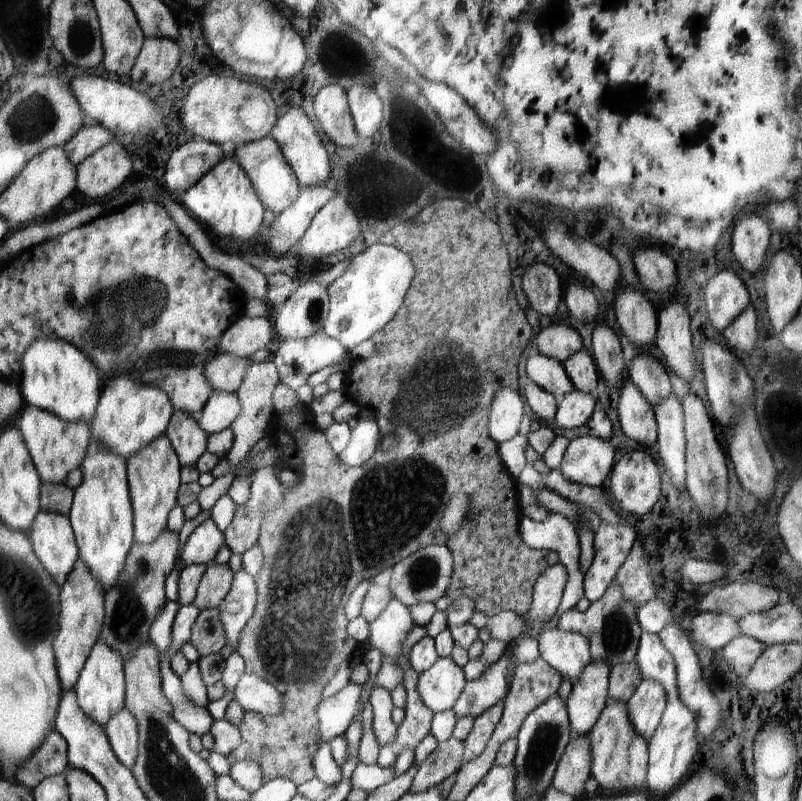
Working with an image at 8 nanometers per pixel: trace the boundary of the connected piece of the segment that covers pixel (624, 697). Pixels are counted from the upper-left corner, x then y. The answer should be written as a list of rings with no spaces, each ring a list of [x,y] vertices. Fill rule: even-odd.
[[[635,662],[610,666],[608,699],[626,702],[642,682],[644,675]]]

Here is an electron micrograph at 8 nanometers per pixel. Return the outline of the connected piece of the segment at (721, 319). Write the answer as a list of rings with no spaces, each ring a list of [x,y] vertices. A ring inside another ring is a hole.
[[[730,270],[718,272],[708,281],[704,300],[712,326],[720,333],[748,306],[744,282]]]

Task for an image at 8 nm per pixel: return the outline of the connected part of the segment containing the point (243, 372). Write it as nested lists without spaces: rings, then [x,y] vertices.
[[[220,352],[207,364],[207,375],[217,391],[238,393],[246,380],[248,367],[251,364],[248,357]]]

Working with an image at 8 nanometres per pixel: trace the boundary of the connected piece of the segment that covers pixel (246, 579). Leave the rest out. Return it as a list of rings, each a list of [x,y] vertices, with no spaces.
[[[245,569],[235,573],[234,584],[230,594],[221,606],[221,618],[225,622],[227,644],[234,651],[239,650],[242,633],[248,626],[258,606],[259,588],[254,577]]]

